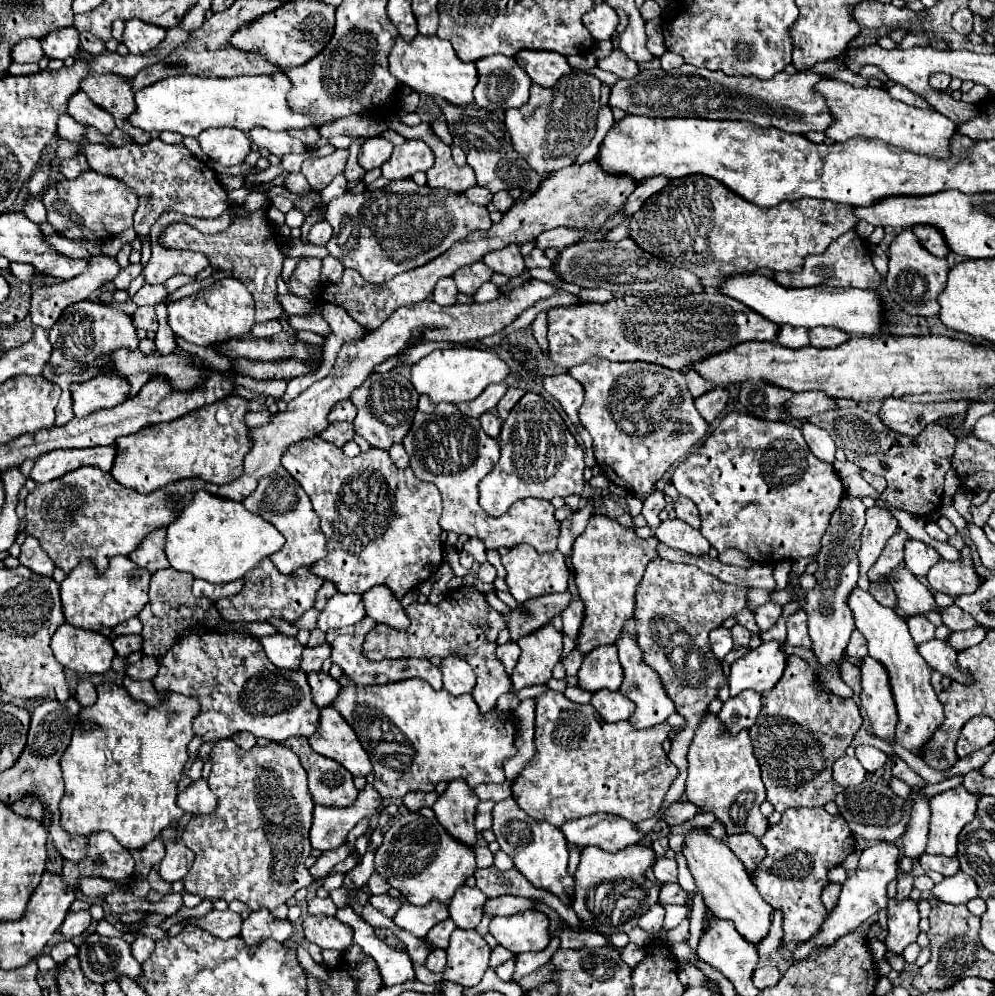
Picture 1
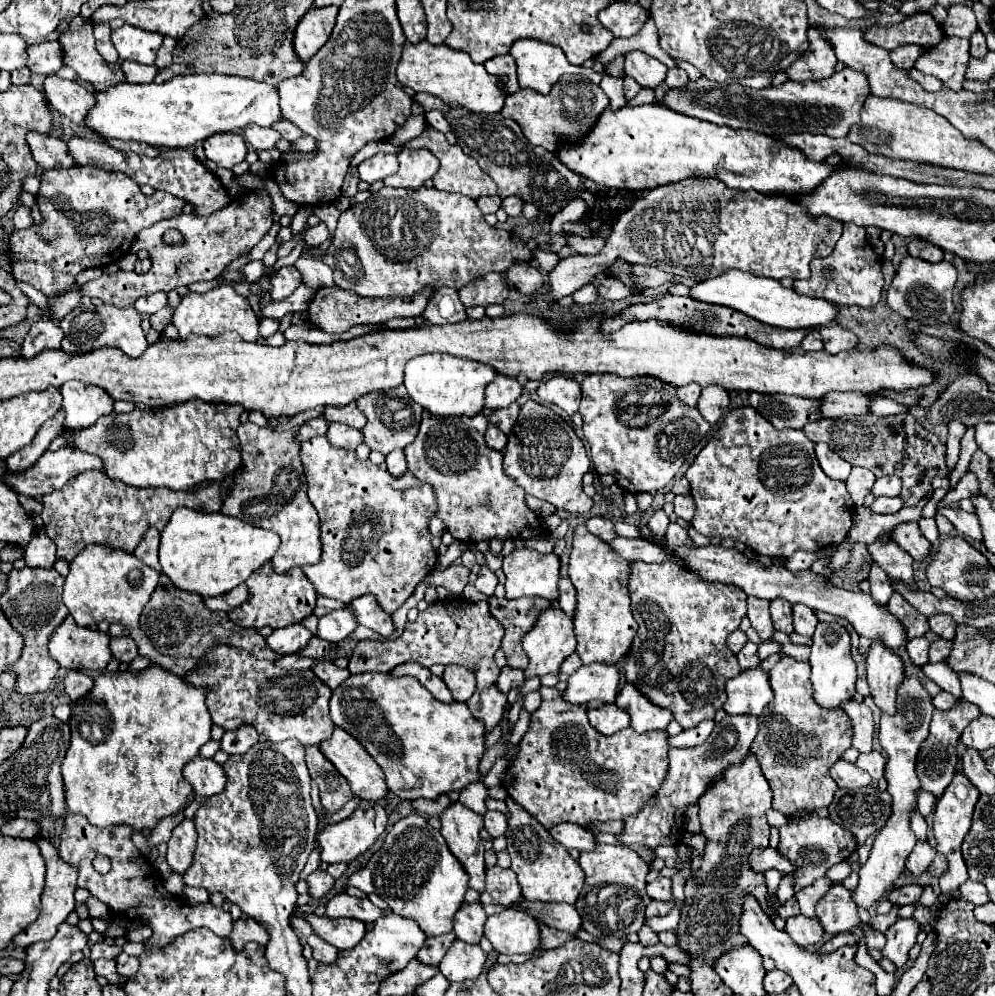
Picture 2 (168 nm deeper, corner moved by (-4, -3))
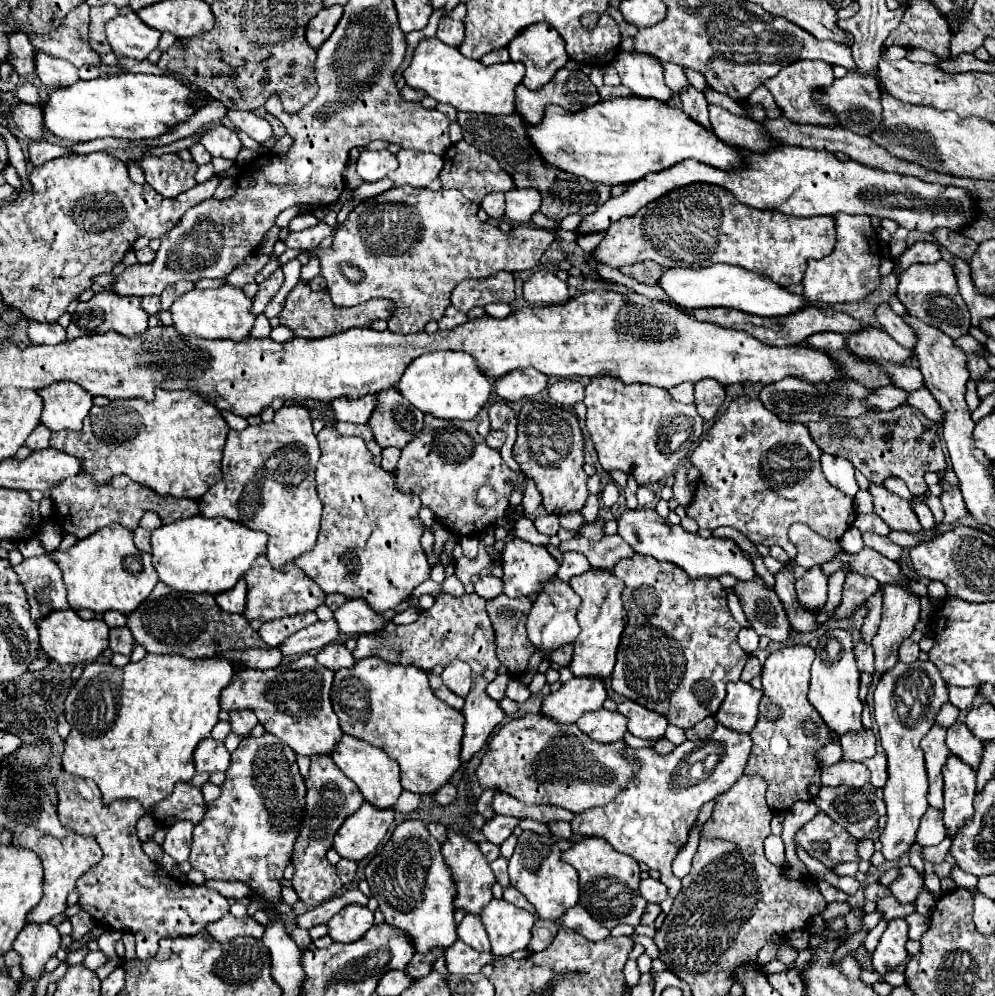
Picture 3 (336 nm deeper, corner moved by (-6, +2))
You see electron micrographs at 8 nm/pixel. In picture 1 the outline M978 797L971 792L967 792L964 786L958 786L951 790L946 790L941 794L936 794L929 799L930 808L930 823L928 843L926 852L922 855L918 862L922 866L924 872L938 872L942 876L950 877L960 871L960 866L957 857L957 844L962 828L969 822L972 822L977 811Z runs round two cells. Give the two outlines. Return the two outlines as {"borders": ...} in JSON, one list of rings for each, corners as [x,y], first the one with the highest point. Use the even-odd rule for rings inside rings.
{"borders":[[[[961,785],[929,799],[931,815],[925,854],[957,857],[960,831],[974,819],[978,797]]],[[[924,853],[918,862],[920,862],[920,866],[922,866],[924,872],[930,872],[932,870],[945,877],[953,876],[953,874],[957,874],[960,871],[958,857],[928,855]]]]}

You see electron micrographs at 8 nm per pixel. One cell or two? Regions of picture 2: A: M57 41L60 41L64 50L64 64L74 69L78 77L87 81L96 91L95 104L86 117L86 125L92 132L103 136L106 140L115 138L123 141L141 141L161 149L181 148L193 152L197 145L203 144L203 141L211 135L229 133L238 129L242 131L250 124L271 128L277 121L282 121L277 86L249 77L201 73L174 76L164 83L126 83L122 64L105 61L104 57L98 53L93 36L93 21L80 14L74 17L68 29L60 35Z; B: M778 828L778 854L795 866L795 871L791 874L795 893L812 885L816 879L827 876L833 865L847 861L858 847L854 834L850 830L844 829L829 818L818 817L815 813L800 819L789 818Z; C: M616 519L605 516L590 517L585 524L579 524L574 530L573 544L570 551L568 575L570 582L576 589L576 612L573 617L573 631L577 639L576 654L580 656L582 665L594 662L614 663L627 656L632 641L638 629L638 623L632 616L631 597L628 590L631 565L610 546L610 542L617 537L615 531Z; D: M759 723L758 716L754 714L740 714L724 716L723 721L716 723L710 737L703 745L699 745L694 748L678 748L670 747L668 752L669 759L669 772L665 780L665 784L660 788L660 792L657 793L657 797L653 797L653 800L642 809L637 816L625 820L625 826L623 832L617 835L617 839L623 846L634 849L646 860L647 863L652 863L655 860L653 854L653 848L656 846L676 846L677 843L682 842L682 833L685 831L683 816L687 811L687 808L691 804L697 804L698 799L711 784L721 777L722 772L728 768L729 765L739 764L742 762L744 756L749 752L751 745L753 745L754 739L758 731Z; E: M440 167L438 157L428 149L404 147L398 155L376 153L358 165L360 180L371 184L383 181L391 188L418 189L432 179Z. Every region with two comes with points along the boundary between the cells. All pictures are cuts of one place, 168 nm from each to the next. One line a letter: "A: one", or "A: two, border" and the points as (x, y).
A: two, border (125, 82), (118, 82), (96, 92)
B: one
C: two, border (586, 524), (586, 527), (592, 533), (609, 543)
D: one
E: two, border (397, 155), (397, 170), (382, 180)

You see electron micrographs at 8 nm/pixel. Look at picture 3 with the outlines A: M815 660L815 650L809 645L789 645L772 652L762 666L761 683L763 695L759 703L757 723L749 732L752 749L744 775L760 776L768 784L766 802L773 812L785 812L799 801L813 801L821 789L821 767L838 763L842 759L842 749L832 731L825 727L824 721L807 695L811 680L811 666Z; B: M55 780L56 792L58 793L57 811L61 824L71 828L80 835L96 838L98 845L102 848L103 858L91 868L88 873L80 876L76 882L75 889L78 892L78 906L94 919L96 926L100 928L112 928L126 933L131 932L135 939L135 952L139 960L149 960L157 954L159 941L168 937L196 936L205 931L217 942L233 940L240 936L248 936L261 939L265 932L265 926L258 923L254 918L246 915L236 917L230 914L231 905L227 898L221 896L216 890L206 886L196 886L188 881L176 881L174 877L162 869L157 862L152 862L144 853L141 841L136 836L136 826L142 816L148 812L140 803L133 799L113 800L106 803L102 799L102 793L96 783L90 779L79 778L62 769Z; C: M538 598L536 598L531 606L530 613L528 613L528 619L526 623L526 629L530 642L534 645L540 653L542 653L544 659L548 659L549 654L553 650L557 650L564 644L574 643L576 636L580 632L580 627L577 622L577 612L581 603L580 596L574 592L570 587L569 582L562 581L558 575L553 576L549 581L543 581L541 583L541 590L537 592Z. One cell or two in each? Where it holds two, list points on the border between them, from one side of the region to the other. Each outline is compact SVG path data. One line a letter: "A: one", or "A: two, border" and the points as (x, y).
A: two, border (835, 740), (824, 743), (815, 752), (815, 757), (820, 767)
B: two, border (229, 911), (218, 919), (211, 920), (204, 927), (205, 930)
C: one

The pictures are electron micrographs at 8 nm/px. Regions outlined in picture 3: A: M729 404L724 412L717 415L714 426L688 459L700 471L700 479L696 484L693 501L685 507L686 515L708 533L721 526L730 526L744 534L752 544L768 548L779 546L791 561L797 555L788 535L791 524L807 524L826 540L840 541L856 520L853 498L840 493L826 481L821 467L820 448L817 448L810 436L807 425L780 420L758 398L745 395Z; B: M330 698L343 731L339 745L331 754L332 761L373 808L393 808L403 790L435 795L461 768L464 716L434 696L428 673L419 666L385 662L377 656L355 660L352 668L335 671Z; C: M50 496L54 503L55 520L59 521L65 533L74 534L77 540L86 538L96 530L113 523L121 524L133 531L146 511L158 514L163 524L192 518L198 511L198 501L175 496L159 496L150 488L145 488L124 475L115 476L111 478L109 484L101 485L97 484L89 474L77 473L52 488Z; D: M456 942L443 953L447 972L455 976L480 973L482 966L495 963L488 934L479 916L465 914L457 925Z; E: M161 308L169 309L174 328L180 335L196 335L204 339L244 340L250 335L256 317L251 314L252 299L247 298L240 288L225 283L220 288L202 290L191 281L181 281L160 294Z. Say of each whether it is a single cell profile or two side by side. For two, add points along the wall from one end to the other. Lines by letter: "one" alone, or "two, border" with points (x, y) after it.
A: one
B: two, border (343, 734), (347, 733), (380, 747), (389, 755), (398, 764), (399, 784), (403, 789)
C: one
D: two, border (458, 939), (461, 939), (478, 951), (491, 951)
E: two, border (194, 287), (180, 295), (169, 308)

